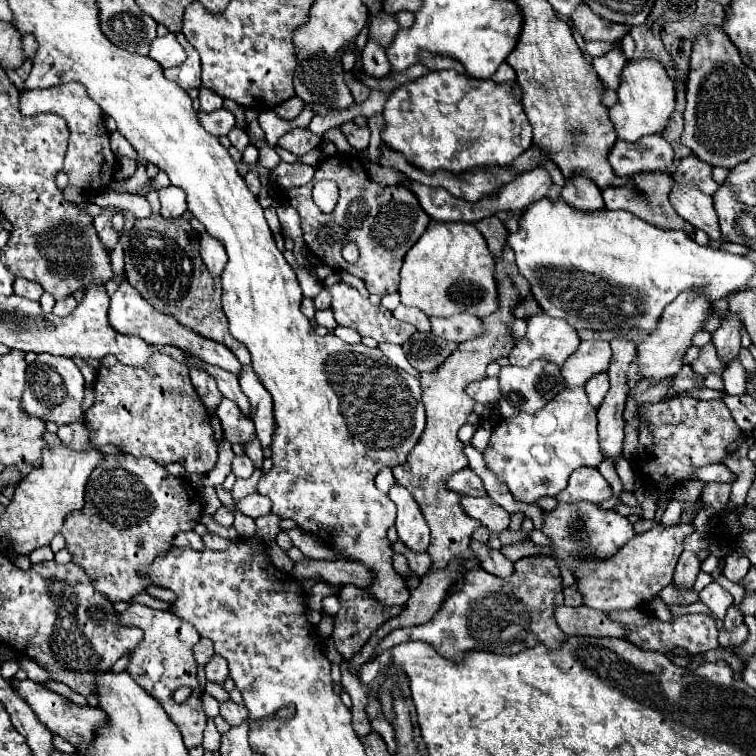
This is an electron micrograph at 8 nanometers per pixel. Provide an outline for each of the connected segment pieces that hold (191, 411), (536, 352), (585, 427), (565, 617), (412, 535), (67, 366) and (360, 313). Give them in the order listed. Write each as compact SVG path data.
M161 352L153 356L153 368L129 368L117 364L113 356L107 356L101 360L101 364L103 366L99 368L95 382L95 404L85 412L85 424L89 420L87 426L95 446L101 448L105 444L115 444L127 454L149 456L161 466L181 462L191 474L207 474L213 470L217 464L217 442L213 438L209 414L205 412L205 406L189 380L189 370L185 364L179 364Z
M545 312L527 320L527 334L513 346L509 362L527 366L535 358L543 358L563 366L569 354L579 346L579 336L565 320L547 316Z
M569 388L559 392L551 402L547 402L539 412L527 414L521 412L517 416L505 418L495 426L489 446L485 448L483 456L487 466L509 486L515 500L533 504L541 496L557 496L565 486L575 468L581 466L599 466L603 456L597 442L597 416L595 408L587 402L585 388Z
M557 606L555 620L567 636L613 636L623 638L623 628L617 622L609 622L599 610L587 606Z
M395 484L389 490L389 498L397 506L395 528L399 532L399 540L415 552L425 552L429 546L429 526L425 522L421 506L415 502L413 494L401 484Z
M39 354L37 360L27 366L27 382L25 382L21 408L29 416L37 416L45 422L47 420L51 420L55 424L83 422L83 410L81 410L83 392L85 392L83 374L79 372L77 364L71 358Z
M337 282L337 284L329 286L329 294L333 296L331 310L333 310L333 314L335 314L337 324L339 324L339 326L349 326L349 328L357 330L361 336L371 336L371 338L375 338L377 342L405 344L405 342L417 332L417 328L413 328L413 324L397 322L387 308L383 308L381 304L379 304L379 306L373 306L367 298L363 298L353 286L349 286L349 284L345 284L345 282Z

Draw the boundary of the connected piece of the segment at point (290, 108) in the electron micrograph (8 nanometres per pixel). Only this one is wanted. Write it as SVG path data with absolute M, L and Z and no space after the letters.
M293 96L289 100L285 100L283 104L279 104L275 108L275 112L283 118L283 120L293 120L295 116L299 116L299 112L303 110L303 100L299 96Z

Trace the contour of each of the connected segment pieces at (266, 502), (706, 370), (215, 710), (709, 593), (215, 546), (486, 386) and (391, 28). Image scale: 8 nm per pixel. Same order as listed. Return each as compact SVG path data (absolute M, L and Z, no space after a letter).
M249 494L237 500L237 510L249 518L259 518L271 512L271 500L261 494Z
M711 342L705 344L705 346L701 346L699 358L697 358L691 366L693 366L693 370L699 372L701 376L711 374L711 372L715 372L715 374L721 374L721 372L723 372L723 364L721 364L721 360L719 360L719 356L717 356L717 350L715 350L715 346L713 346Z
M207 692L203 694L203 706L205 706L205 714L207 714L207 718L215 718L215 716L219 716L219 702L217 702L213 696L209 696Z
M711 582L709 586L705 586L699 592L699 600L707 604L717 618L723 618L725 610L733 604L733 596L725 588L721 588L717 582Z
M207 534L207 536L203 536L203 540L205 540L205 546L211 550L227 550L229 548L229 540L225 540L217 534Z
M483 378L479 382L471 382L469 384L469 396L475 396L477 402L481 404L497 404L501 400L501 388L499 388L499 380L497 378Z
M379 12L377 16L369 16L369 36L371 36L371 40L377 40L381 46L389 44L389 40L393 40L397 30L399 30L399 26L397 26L393 14Z

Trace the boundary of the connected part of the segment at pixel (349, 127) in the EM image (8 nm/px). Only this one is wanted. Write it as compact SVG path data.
M347 122L347 124L341 124L339 128L341 128L341 132L345 134L345 138L349 140L349 144L351 144L357 152L361 152L361 150L365 150L365 148L369 146L369 128L367 128L367 126L359 128L359 126L355 126L353 122Z

